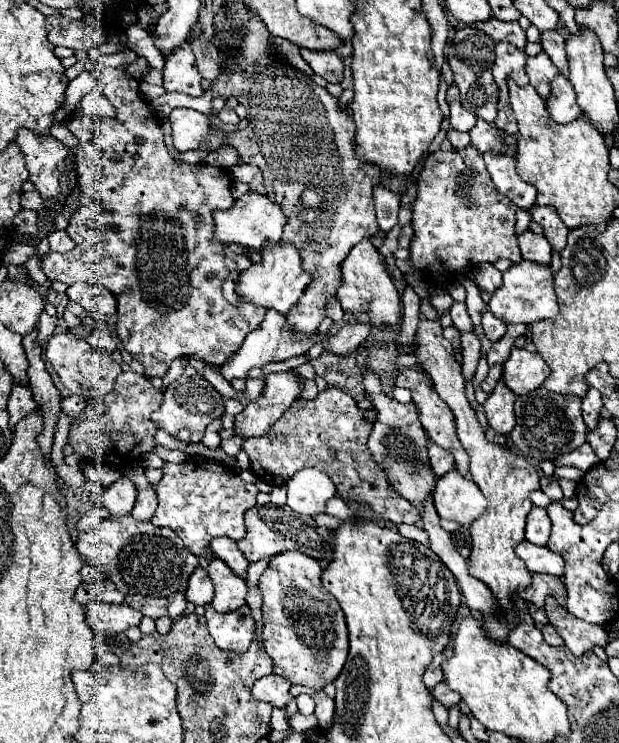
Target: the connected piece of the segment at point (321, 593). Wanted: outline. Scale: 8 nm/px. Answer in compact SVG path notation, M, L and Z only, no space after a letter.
M298 550L270 558L258 586L262 592L264 646L274 660L274 672L292 684L322 690L334 682L348 656L348 626L334 596L320 582L320 562Z

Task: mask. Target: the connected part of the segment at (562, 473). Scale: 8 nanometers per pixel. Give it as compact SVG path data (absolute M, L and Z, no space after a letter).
M560 466L560 468L556 468L556 472L554 472L554 476L558 476L558 478L566 478L566 480L580 480L582 474L584 474L582 470L578 470L578 468L570 468L570 466Z

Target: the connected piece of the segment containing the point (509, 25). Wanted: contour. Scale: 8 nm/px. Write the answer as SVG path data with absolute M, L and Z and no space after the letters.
M492 16L486 22L476 22L474 26L492 36L494 42L514 42L518 48L526 46L526 32L518 22L502 22Z

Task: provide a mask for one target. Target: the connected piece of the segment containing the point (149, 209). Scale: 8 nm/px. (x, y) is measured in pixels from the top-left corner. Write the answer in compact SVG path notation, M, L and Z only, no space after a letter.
M114 68L114 76L110 76L110 82L100 84L100 86L102 86L102 92L106 94L106 98L110 100L110 104L114 106L116 116L114 118L96 118L96 116L84 116L84 114L80 116L80 114L76 114L76 116L66 120L66 128L78 140L78 146L70 148L70 152L72 152L70 164L72 164L72 170L76 172L76 188L80 190L80 194L78 194L78 208L72 212L68 228L66 228L66 232L72 236L76 246L74 246L74 250L66 252L66 254L46 254L46 258L42 262L42 270L44 270L48 280L60 280L60 282L66 282L68 286L72 286L76 282L88 282L88 284L96 284L96 286L104 286L104 288L112 290L112 294L116 296L117 300L118 324L116 324L116 332L118 332L124 348L132 354L132 358L136 358L136 360L140 360L144 364L144 368L146 368L144 374L148 378L164 376L168 372L168 368L170 368L170 362L180 358L180 356L198 356L206 364L220 366L234 352L240 350L244 338L252 330L256 330L260 326L260 322L264 320L264 308L262 308L262 314L244 314L240 308L232 306L222 294L222 284L224 284L224 280L226 280L226 276L230 272L242 272L242 270L252 266L252 260L248 258L244 246L238 246L238 244L236 246L234 244L222 246L222 242L218 242L214 238L212 212L218 210L218 208L234 206L234 198L232 198L232 192L230 192L230 178L226 176L226 172L222 168L216 168L216 166L210 166L210 164L184 164L184 162L174 160L174 156L168 152L168 148L166 148L166 144L162 140L164 134L160 130L158 116L142 100L140 88L138 88L138 80L128 76L123 68Z

